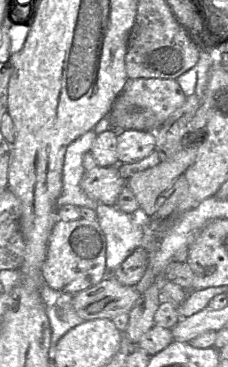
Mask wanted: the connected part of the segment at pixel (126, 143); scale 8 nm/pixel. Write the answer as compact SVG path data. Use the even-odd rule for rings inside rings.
M126 130L117 133L119 164L132 164L148 156L155 149L154 131Z

